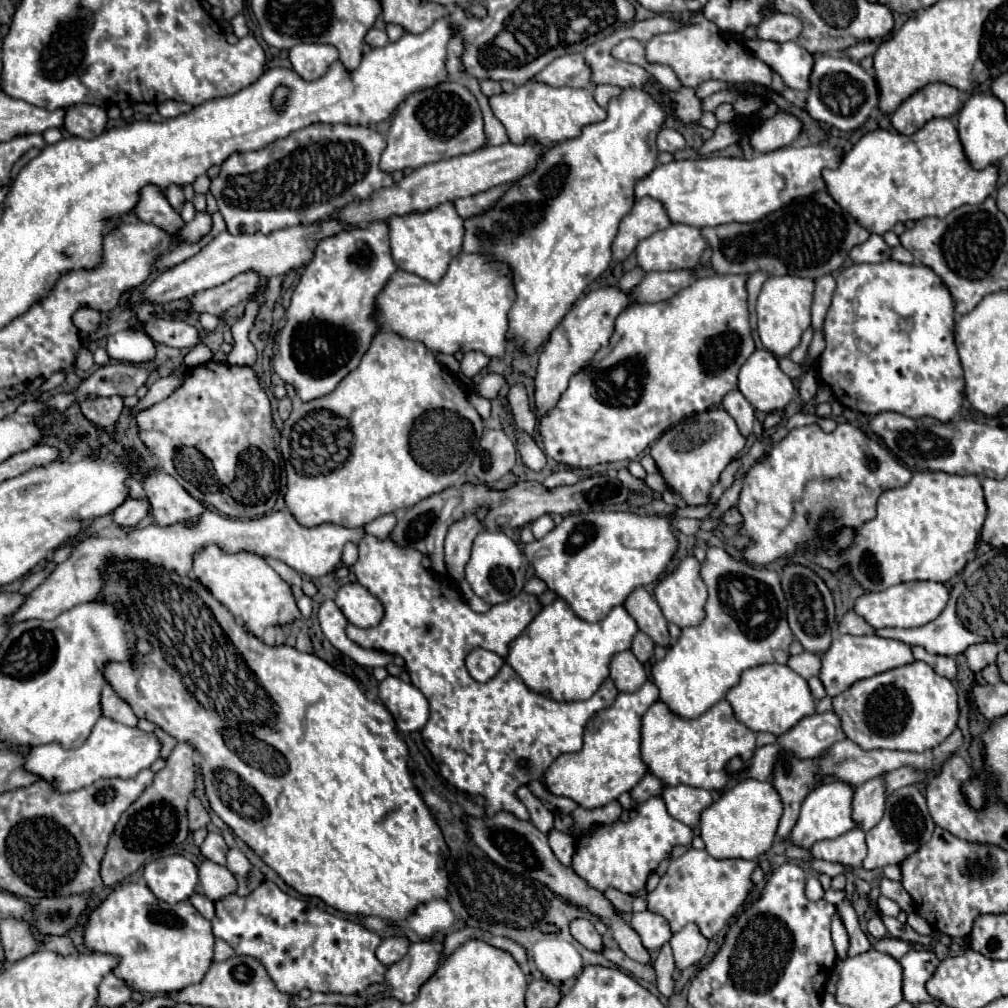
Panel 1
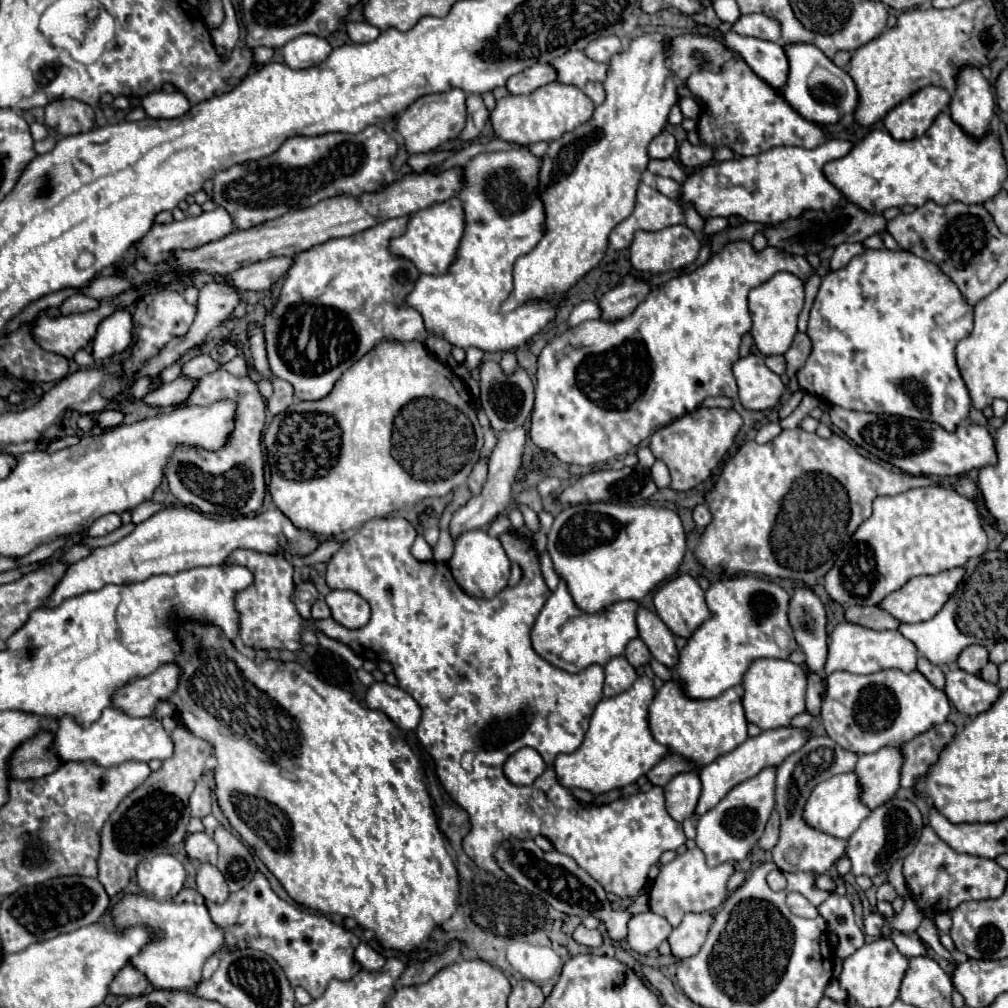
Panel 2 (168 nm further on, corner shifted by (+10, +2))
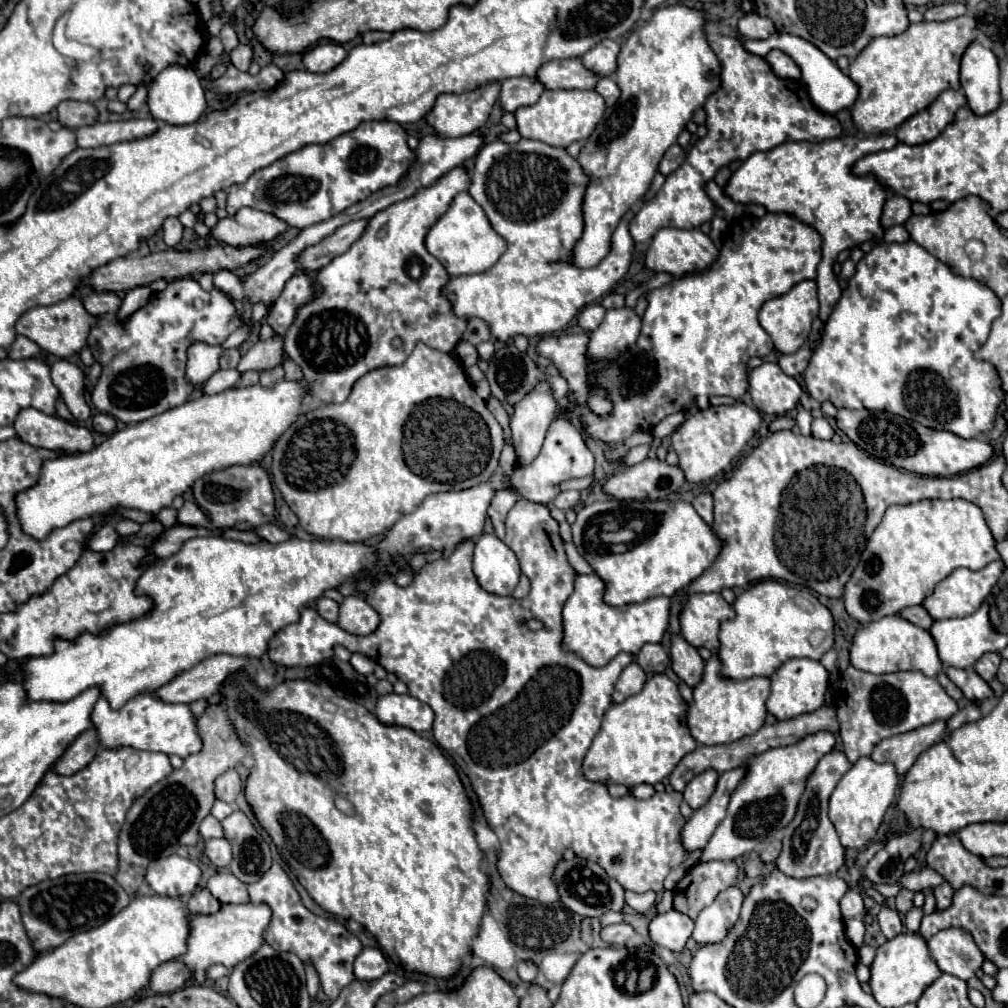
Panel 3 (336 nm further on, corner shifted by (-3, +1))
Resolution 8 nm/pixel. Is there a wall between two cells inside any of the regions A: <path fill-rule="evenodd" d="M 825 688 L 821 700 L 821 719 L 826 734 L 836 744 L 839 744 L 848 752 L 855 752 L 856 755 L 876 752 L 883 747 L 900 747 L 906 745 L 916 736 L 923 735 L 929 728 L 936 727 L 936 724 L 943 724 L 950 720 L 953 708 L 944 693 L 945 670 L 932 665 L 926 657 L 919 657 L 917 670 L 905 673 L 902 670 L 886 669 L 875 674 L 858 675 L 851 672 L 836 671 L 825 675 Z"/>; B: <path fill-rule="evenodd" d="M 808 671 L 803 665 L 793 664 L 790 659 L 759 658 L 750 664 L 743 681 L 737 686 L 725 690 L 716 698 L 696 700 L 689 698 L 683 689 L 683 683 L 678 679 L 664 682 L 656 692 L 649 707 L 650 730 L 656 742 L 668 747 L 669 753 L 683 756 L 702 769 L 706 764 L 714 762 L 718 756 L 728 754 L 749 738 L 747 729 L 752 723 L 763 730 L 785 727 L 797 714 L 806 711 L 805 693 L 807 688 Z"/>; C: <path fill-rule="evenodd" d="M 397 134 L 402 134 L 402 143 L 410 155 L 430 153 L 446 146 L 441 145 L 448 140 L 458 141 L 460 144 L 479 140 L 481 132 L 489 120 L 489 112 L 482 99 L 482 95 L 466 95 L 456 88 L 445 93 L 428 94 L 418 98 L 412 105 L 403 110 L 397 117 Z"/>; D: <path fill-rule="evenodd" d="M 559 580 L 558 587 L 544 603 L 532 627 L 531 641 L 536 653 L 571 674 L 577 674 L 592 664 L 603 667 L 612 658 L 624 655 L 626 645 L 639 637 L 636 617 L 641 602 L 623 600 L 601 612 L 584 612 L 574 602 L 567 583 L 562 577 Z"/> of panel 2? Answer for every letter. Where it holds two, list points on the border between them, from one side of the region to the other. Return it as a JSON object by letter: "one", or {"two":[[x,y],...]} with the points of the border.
{"A":{"two":[[917,670],[935,687],[943,691]]},"B":{"two":[[741,683],[743,687],[742,706],[745,718],[749,722]]},"C":{"two":[[467,95],[465,100],[466,121],[457,136],[458,140]]},"D":"one"}

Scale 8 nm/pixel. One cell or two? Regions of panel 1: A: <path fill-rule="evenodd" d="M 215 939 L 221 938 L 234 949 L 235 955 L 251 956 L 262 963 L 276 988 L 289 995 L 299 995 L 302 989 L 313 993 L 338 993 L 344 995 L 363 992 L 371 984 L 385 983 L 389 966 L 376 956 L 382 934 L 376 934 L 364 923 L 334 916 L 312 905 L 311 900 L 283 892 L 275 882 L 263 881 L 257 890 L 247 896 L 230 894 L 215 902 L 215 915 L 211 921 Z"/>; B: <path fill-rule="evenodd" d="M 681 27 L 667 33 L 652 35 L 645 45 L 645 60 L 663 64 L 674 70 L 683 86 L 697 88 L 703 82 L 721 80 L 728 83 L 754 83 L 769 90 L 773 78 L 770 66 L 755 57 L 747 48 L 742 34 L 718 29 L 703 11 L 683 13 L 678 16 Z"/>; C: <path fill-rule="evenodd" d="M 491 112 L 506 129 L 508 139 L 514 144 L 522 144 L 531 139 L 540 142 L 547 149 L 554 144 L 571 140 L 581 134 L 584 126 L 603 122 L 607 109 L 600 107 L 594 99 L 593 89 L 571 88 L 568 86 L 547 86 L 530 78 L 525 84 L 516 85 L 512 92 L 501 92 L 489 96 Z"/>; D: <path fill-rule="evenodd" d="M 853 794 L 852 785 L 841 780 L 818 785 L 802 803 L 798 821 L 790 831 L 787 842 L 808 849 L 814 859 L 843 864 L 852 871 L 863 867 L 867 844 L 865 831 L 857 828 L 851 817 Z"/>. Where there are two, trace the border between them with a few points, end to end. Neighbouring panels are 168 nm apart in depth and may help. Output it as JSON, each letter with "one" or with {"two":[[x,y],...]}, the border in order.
{"A":"one","B":"one","C":"one","D":{"two":[[856,827],[836,837],[817,841],[808,850]]}}

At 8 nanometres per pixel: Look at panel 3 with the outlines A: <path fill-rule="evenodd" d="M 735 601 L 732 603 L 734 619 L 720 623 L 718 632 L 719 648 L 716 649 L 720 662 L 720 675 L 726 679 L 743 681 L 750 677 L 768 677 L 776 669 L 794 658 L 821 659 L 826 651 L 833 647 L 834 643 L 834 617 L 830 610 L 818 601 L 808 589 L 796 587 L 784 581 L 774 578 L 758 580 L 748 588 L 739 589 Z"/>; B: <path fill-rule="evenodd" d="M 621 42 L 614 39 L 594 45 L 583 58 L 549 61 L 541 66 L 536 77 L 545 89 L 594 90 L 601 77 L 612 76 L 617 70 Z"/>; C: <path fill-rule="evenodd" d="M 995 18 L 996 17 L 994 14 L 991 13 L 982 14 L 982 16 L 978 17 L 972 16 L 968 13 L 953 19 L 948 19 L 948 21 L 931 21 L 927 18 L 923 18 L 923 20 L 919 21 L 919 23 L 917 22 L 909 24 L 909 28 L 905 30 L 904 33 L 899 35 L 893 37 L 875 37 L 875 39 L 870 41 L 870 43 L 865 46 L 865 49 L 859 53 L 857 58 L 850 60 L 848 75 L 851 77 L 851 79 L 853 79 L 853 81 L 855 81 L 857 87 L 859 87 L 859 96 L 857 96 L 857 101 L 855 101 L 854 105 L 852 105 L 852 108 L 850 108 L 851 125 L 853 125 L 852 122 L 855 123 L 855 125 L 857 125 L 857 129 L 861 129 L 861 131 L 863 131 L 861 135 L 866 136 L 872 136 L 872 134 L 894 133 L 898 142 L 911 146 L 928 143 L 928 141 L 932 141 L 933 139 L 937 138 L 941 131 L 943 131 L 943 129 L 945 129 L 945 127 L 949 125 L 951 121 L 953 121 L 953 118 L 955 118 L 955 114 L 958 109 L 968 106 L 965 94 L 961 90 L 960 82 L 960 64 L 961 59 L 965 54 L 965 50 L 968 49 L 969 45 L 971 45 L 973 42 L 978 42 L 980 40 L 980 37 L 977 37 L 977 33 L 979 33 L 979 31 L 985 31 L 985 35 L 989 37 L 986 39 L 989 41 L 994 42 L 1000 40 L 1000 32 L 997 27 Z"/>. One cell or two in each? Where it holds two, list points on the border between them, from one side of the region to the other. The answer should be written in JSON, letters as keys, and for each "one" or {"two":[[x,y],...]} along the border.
{"A":"one","B":{"two":[[582,58],[585,65],[601,76]]},"C":{"two":[[960,89],[947,88],[943,90],[925,108],[909,116],[892,132]]}}

